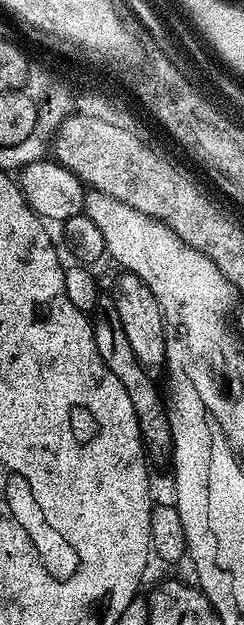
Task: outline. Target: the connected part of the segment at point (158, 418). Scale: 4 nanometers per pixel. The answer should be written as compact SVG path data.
M104 301L99 304L94 315L92 325L94 333L94 345L98 345L98 353L102 353L102 361L106 361L106 369L122 381L126 393L130 396L130 401L134 405L134 413L138 417L138 429L140 436L144 439L144 449L149 460L167 464L172 454L172 430L168 420L168 408L165 396L156 388L156 383L152 380L152 375L147 366L134 357L134 349L130 346L130 341L126 338L126 333L122 329L122 321L118 321L118 309L111 302Z

